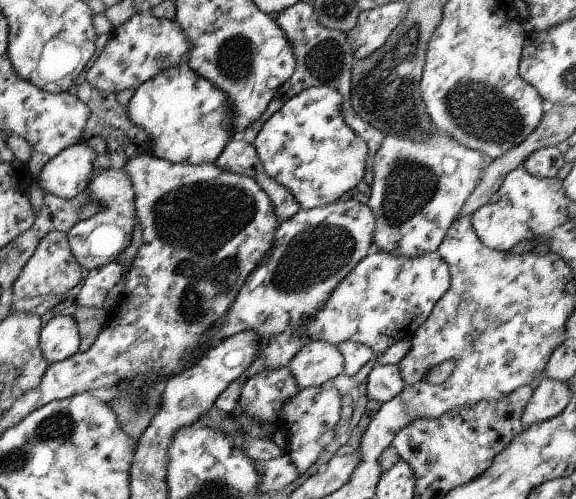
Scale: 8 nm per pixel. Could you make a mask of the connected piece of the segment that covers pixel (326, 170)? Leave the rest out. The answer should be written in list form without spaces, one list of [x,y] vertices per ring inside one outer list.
[[[328,85],[310,87],[290,99],[273,117],[264,123],[263,130],[254,144],[264,172],[280,185],[284,185],[298,201],[301,210],[310,210],[334,203],[346,191],[352,191],[364,177],[368,163],[366,141],[345,123],[342,115],[342,95]]]

